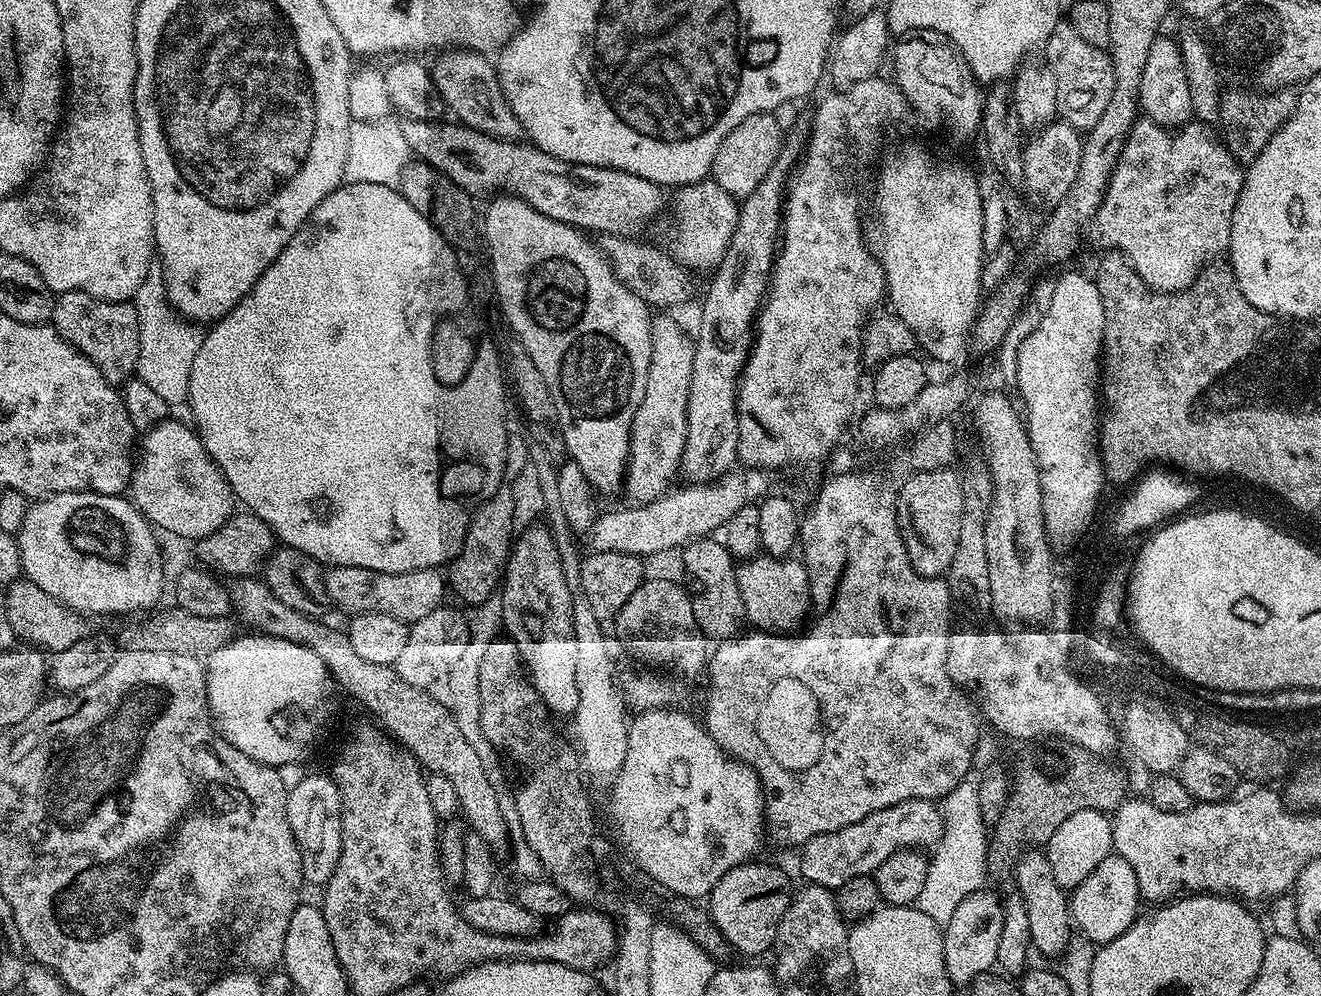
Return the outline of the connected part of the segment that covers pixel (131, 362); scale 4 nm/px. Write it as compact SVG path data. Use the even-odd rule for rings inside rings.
M62 292L55 297L52 309L51 323L58 326L58 331L69 344L80 349L83 356L88 356L90 362L96 360L120 360L120 372L127 372L131 377L136 370L136 359L138 358L138 322L136 321L136 305L132 302L122 300L95 300L85 292ZM108 332L132 332L132 344L124 348L124 344L116 344L116 336L108 336Z

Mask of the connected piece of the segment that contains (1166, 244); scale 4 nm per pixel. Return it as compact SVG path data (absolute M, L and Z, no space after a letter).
M1147 118L1137 119L1129 130L1128 140L1125 142L1112 176L1108 180L1108 188L1104 192L1104 200L1090 223L1092 228L1096 227L1096 236L1105 244L1105 249L1115 250L1121 256L1127 256L1133 270L1142 278L1142 282L1146 282L1148 287L1155 288L1157 292L1184 291L1195 282L1196 277L1204 271L1209 262L1215 261L1212 260L1215 256L1223 257L1228 251L1230 226L1234 218L1234 206L1238 202L1240 191L1244 185L1245 169L1239 160L1236 160L1228 153L1228 149L1218 139L1217 133L1215 131L1212 133L1212 131L1213 129L1209 125L1199 122L1189 122L1180 125L1175 130L1169 130L1163 128L1160 124L1155 124L1153 120Z

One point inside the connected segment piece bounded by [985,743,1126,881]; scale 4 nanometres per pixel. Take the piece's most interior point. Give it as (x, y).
(1050, 785)

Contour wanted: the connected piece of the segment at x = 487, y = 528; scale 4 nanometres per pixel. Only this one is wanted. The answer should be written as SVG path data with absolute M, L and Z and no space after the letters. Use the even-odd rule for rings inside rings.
M508 486L500 487L489 500L484 501L476 509L468 527L462 550L455 560L451 561L446 572L446 580L451 591L453 588L465 600L465 605L480 604L490 598L492 592L497 591L512 550L516 527L514 501Z

